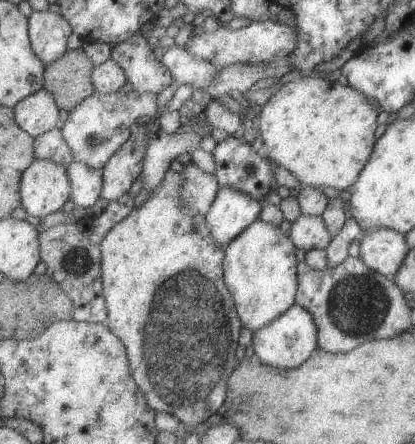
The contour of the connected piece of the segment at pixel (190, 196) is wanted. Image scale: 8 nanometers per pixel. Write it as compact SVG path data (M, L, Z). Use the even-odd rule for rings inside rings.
M194 163L187 165L182 173L185 174L181 192L183 203L186 203L195 215L207 215L221 188L218 177L215 174L206 174Z

